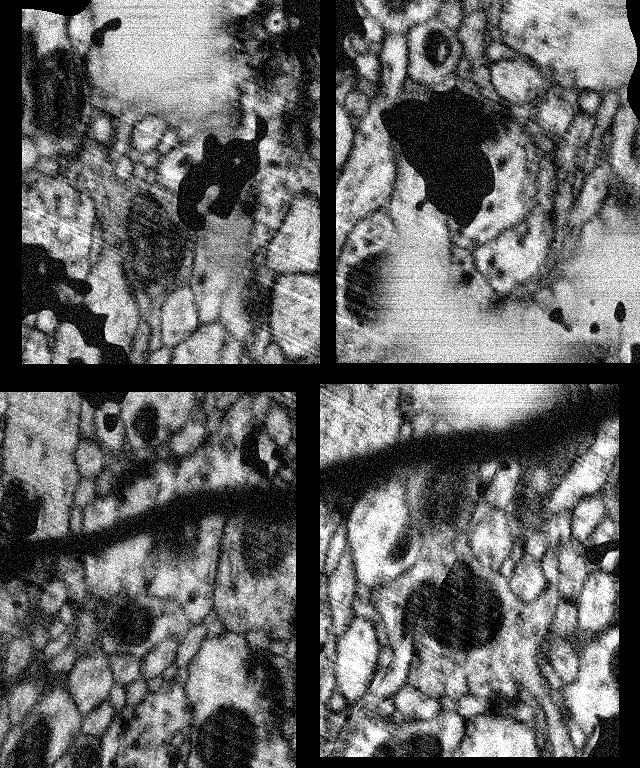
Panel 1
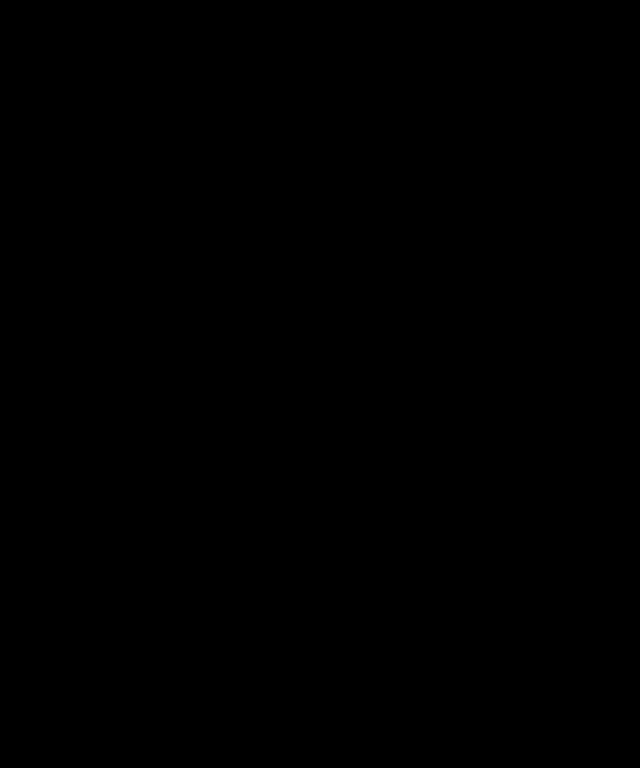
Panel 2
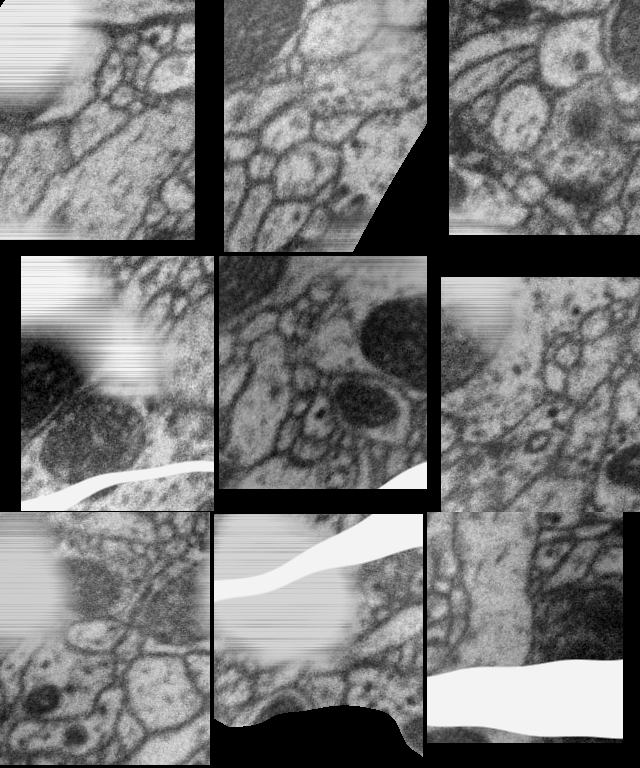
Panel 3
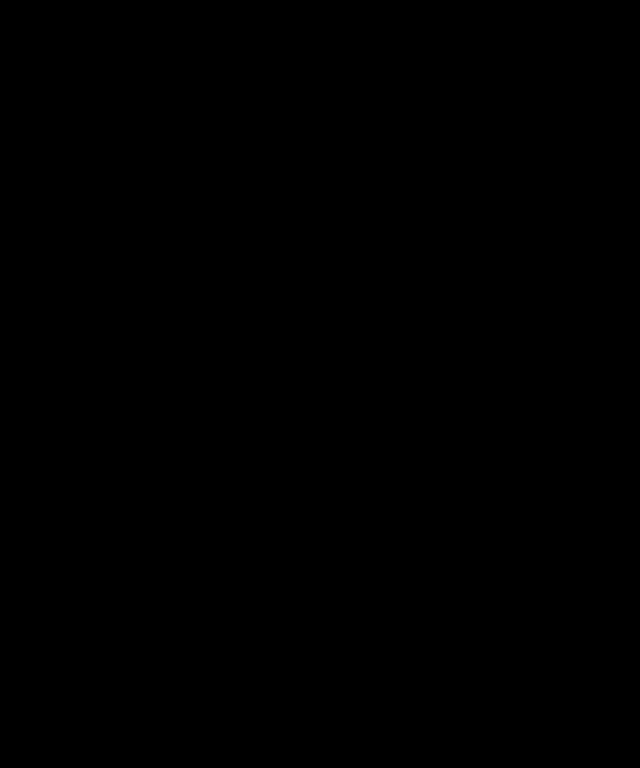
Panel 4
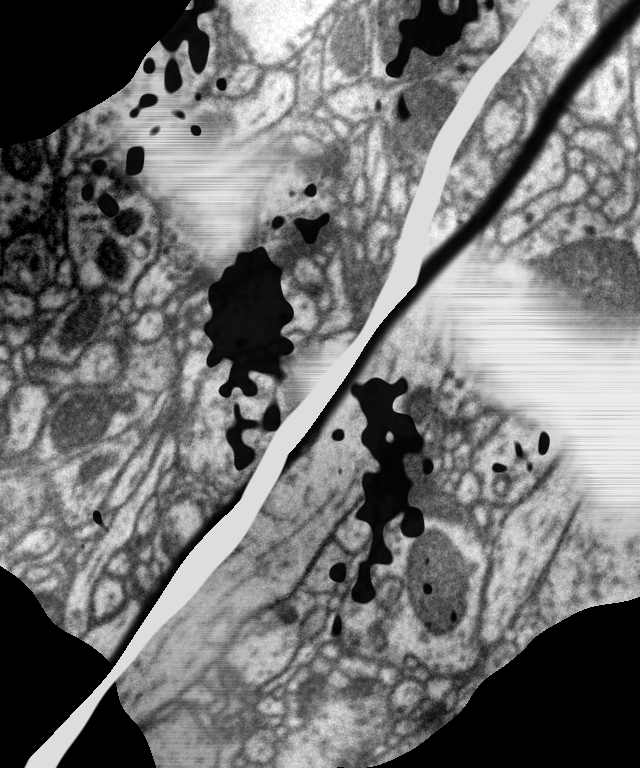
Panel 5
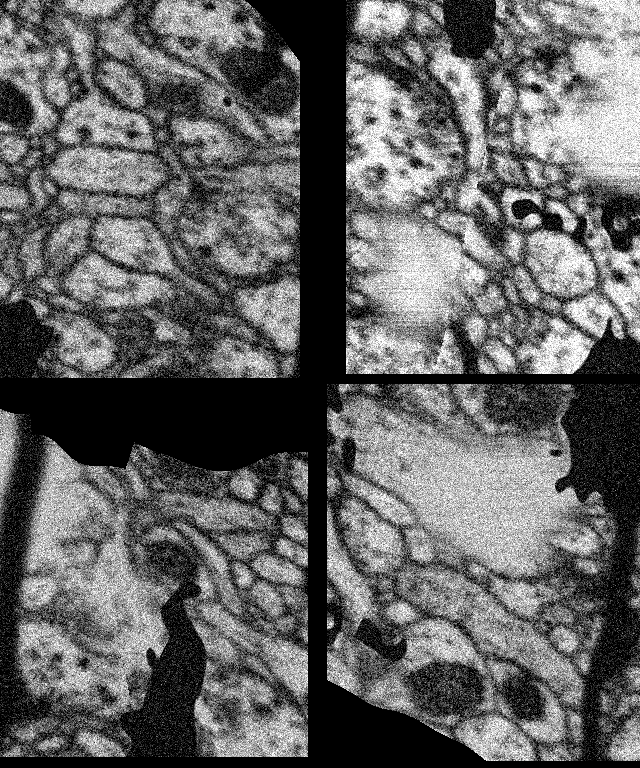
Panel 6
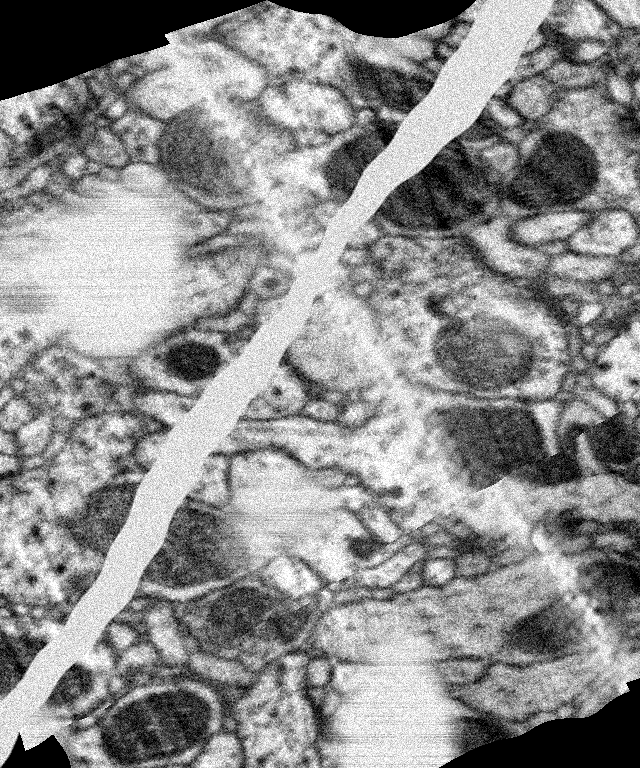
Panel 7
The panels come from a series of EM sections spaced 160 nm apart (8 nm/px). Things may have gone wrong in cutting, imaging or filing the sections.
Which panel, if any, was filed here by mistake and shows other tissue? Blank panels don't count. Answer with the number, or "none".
5

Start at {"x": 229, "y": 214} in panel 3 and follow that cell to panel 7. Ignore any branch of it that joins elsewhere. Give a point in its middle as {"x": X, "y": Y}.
{"x": 531, "y": 97}

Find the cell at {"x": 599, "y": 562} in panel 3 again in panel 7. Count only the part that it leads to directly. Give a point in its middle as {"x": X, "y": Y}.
{"x": 144, "y": 179}

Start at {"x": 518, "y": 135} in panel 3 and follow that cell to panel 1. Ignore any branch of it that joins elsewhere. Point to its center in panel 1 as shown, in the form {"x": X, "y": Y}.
{"x": 357, "y": 653}

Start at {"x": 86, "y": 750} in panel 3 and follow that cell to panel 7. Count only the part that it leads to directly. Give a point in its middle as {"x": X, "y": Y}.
{"x": 361, "y": 500}

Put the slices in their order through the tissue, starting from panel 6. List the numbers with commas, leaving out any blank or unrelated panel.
6, 1, 7, 3

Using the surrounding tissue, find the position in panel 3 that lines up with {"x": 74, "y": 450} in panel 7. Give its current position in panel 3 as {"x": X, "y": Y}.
{"x": 530, "y": 370}

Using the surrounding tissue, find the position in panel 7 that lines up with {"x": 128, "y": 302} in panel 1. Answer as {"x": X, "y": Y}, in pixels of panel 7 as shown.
{"x": 315, "y": 609}

